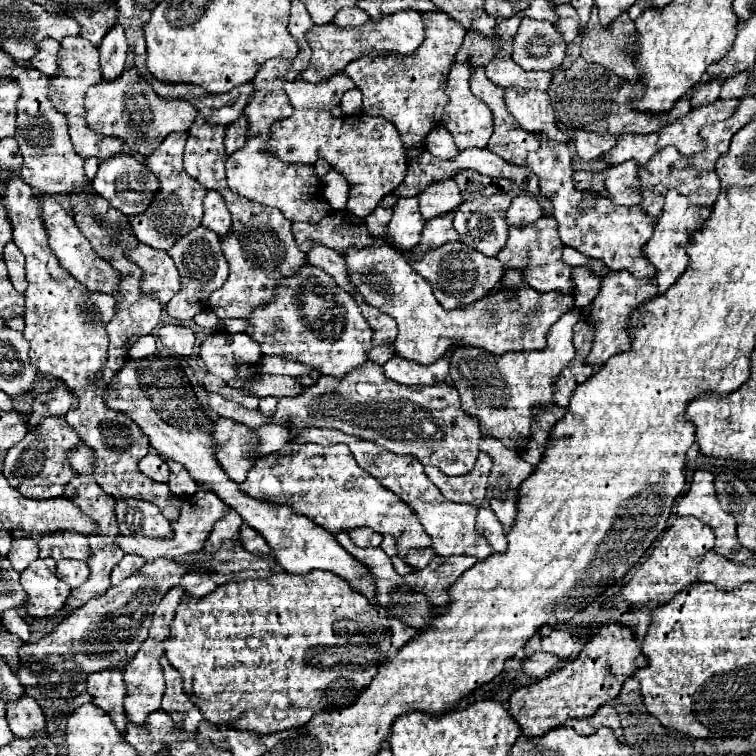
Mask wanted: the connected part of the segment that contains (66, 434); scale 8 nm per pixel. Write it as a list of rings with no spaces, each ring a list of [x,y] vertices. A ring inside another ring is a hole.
[[[49,416],[47,420],[43,420],[43,424],[39,424],[39,428],[29,430],[19,444],[9,448],[5,456],[3,476],[27,498],[61,496],[69,480],[75,476],[75,470],[69,466],[65,452],[75,448],[77,442],[79,434],[67,424],[63,416]]]

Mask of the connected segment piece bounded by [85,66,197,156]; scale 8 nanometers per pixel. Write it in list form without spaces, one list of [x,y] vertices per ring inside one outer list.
[[[135,66],[125,68],[125,72],[115,80],[103,80],[91,86],[85,94],[87,124],[101,134],[123,138],[143,156],[149,156],[167,134],[187,132],[195,116],[197,112],[191,104],[187,104],[187,100],[167,100],[163,96],[155,96],[151,82],[139,76]]]

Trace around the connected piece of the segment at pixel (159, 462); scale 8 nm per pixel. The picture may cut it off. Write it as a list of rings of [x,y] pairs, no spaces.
[[[151,450],[145,458],[139,460],[139,470],[155,482],[167,482],[169,474],[171,474],[167,462],[155,450]]]

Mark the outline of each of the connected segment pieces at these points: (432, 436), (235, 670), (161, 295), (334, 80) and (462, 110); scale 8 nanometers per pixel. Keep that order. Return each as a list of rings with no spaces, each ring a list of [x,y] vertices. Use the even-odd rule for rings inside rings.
[[[365,362],[361,368],[343,378],[321,376],[313,386],[305,386],[299,396],[279,398],[275,416],[263,416],[259,410],[241,408],[221,394],[209,394],[209,406],[225,418],[243,422],[251,428],[279,424],[283,428],[337,428],[345,434],[371,440],[389,452],[411,454],[421,464],[437,466],[447,476],[471,472],[479,454],[479,420],[463,412],[457,388],[441,382],[423,388],[407,388],[383,376],[383,366]]]
[[[315,570],[306,575],[289,574],[289,572],[277,572],[267,580],[231,580],[227,584],[221,584],[215,588],[215,592],[195,598],[185,594],[179,602],[179,608],[175,612],[173,622],[169,626],[171,636],[163,640],[165,646],[165,656],[169,664],[183,676],[183,690],[191,700],[195,700],[197,708],[205,714],[205,720],[211,724],[233,724],[235,728],[241,730],[251,730],[257,734],[273,734],[281,730],[289,730],[293,726],[303,726],[307,724],[317,712],[329,712],[329,710],[341,710],[351,706],[355,702],[355,696],[361,694],[363,688],[367,688],[377,674],[377,668],[383,664],[387,658],[387,650],[391,646],[391,628],[389,628],[389,618],[381,616],[379,610],[369,604],[369,600],[355,592],[343,578]]]
[[[139,244],[137,250],[131,250],[127,254],[135,264],[143,270],[143,292],[153,294],[161,300],[161,304],[167,304],[171,296],[175,296],[181,288],[179,270],[175,268],[171,256],[167,252]]]
[[[345,72],[331,76],[319,84],[305,82],[305,80],[289,80],[285,84],[285,92],[291,100],[293,108],[321,108],[331,110],[341,102],[341,96],[351,90],[355,82],[345,76]]]
[[[455,62],[451,66],[451,74],[447,80],[447,96],[449,102],[443,110],[443,120],[441,124],[453,134],[455,138],[455,146],[457,150],[465,150],[465,148],[485,148],[489,142],[489,136],[493,132],[493,120],[491,120],[491,108],[487,108],[481,100],[475,100],[475,94],[471,92],[469,84],[471,84],[471,74],[473,68],[467,64],[459,64]]]

